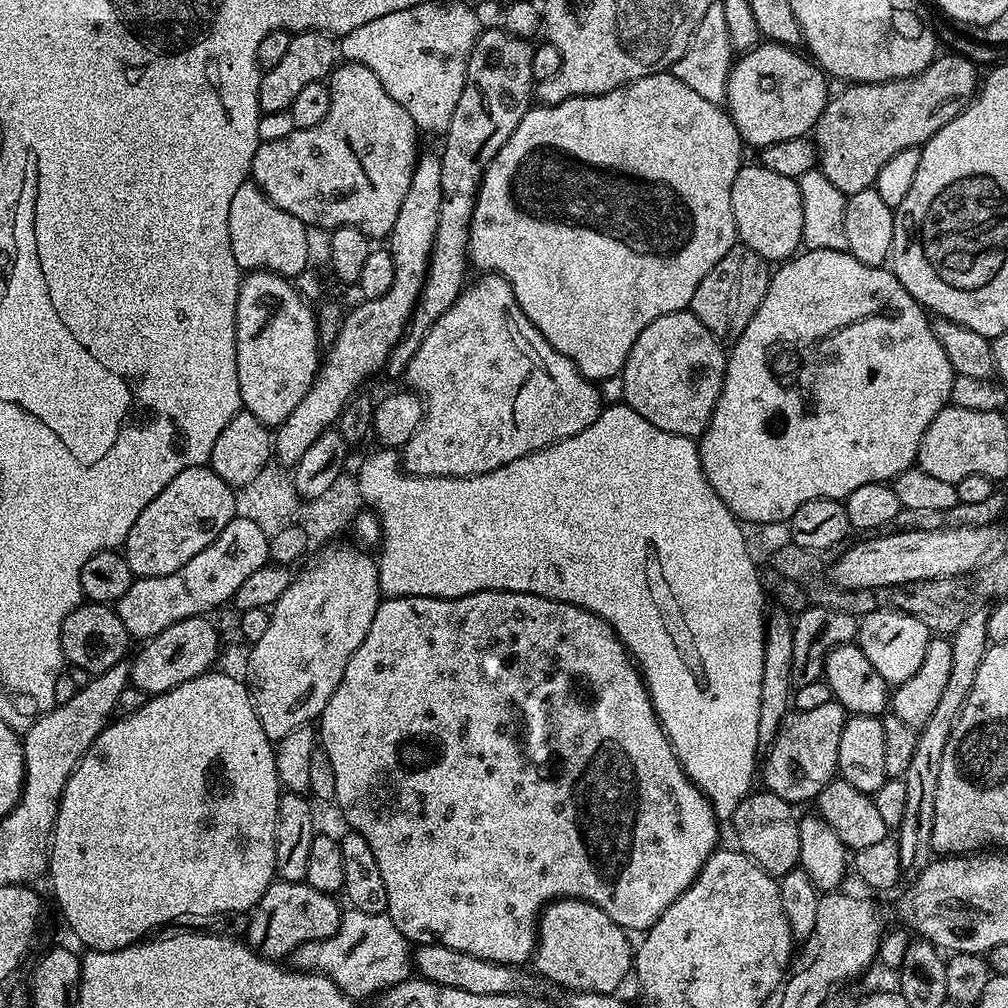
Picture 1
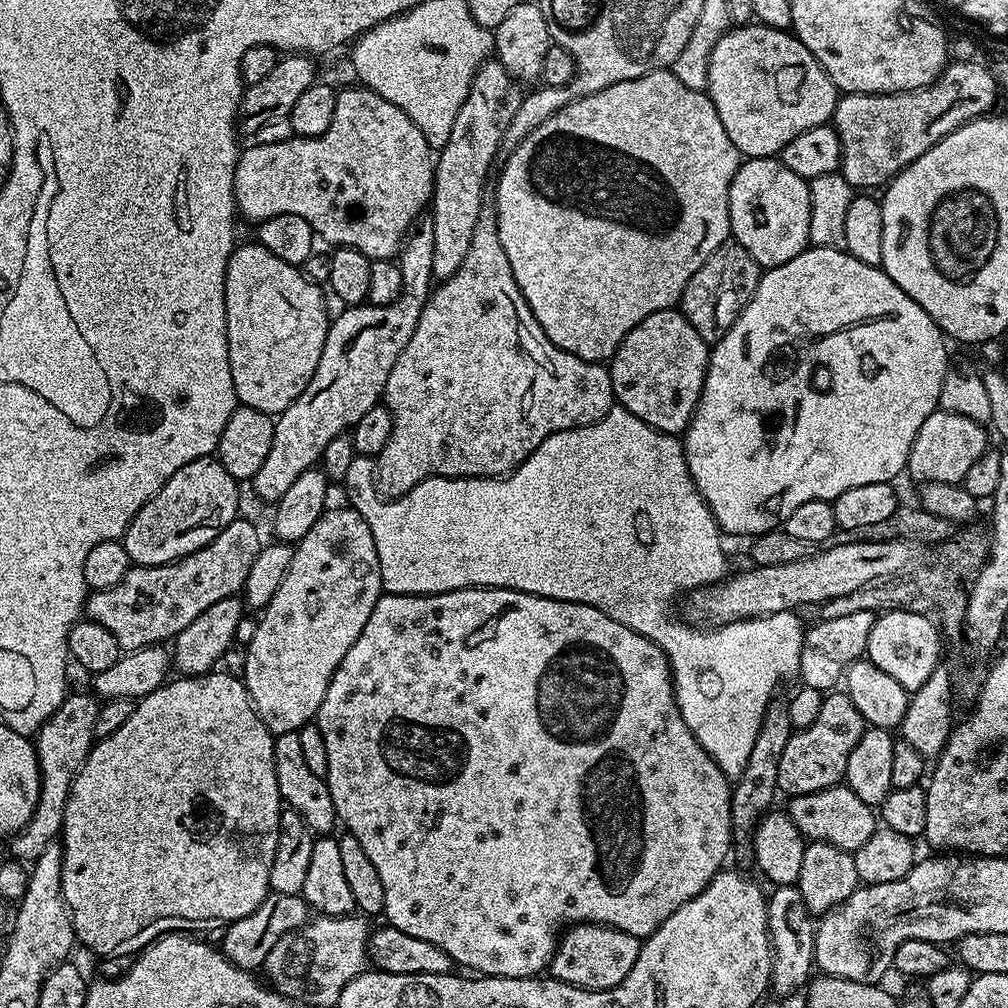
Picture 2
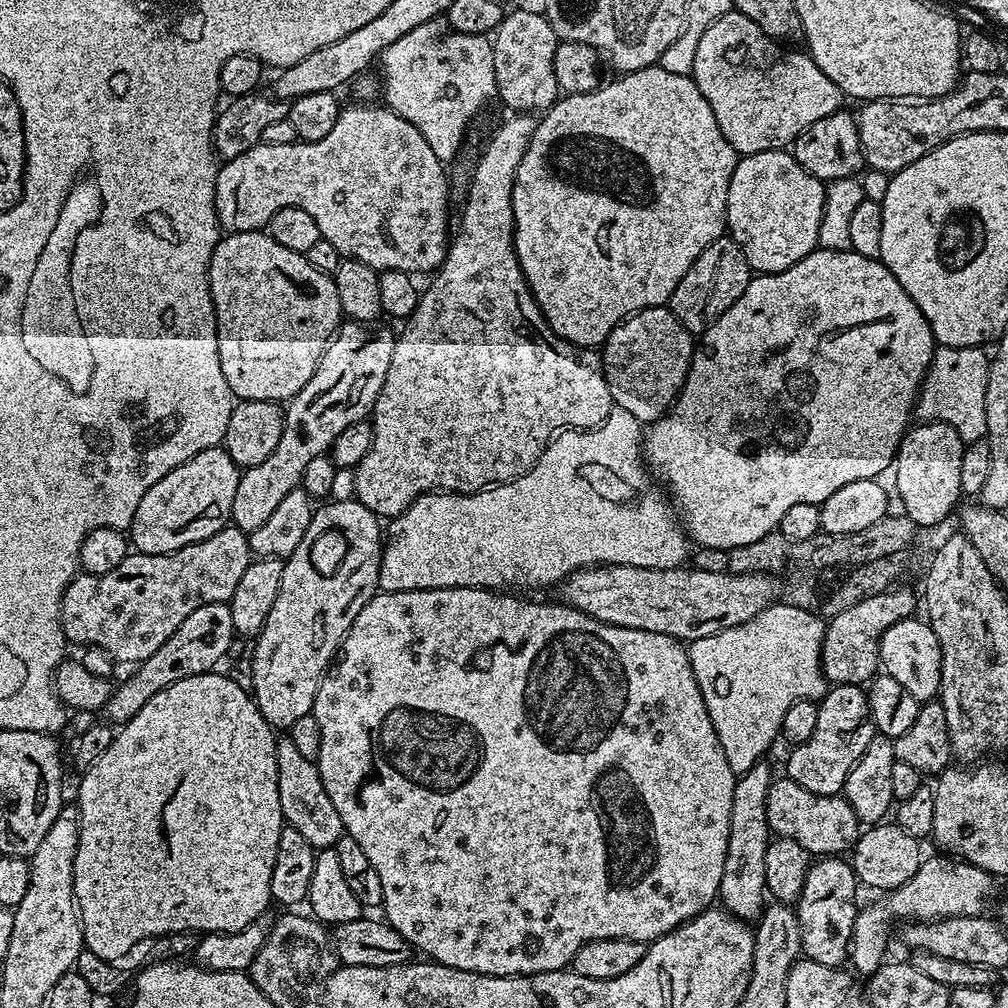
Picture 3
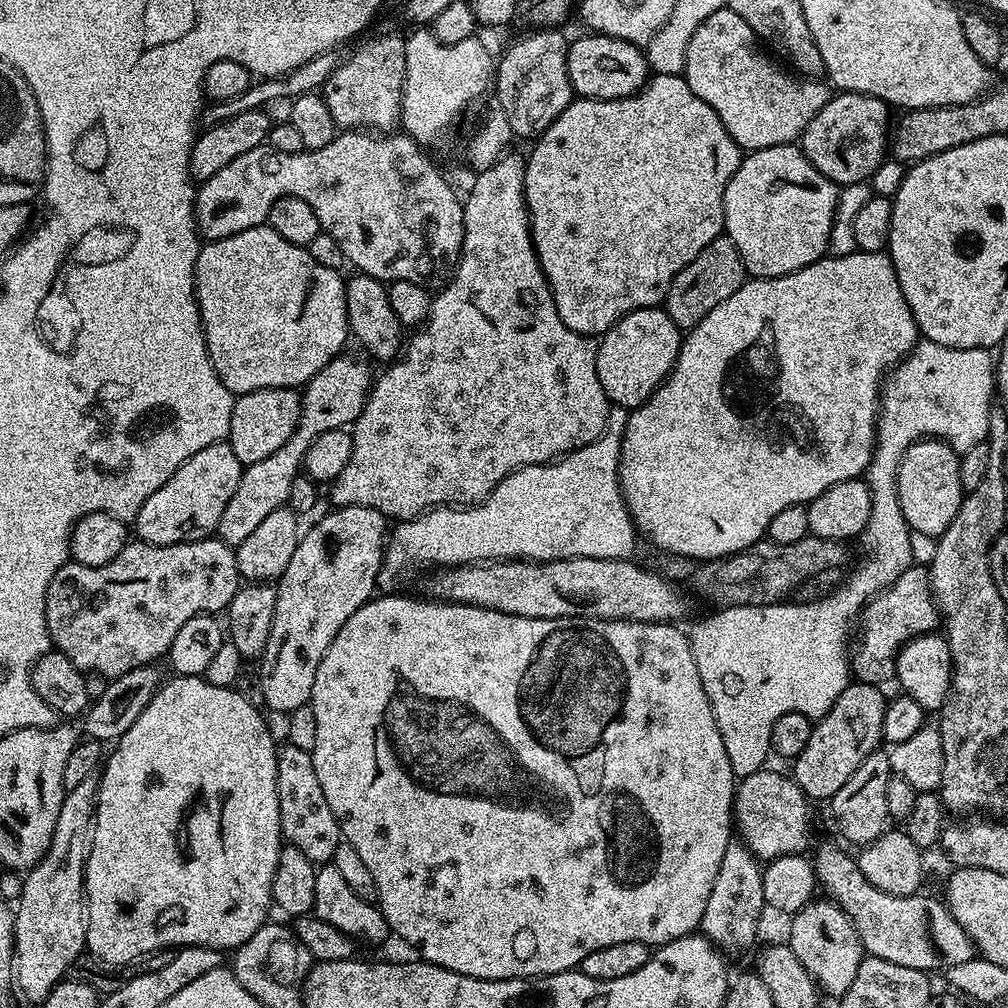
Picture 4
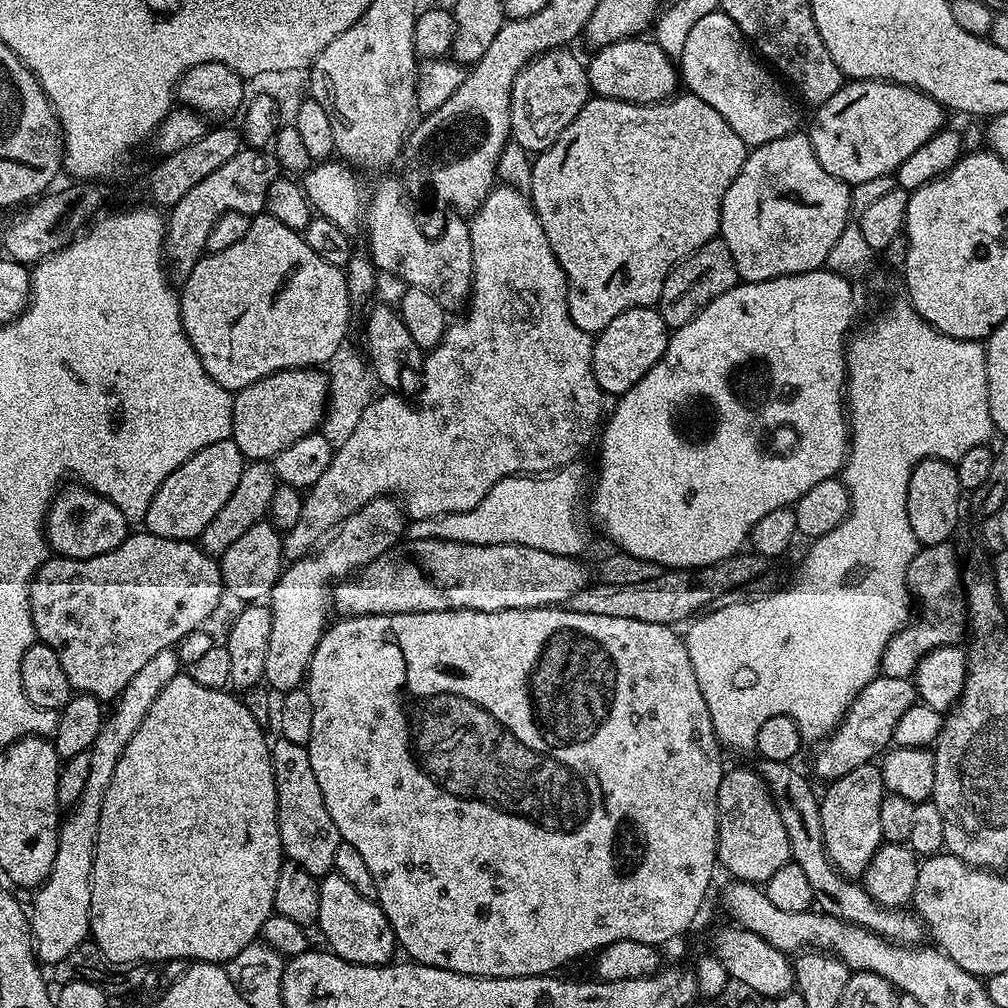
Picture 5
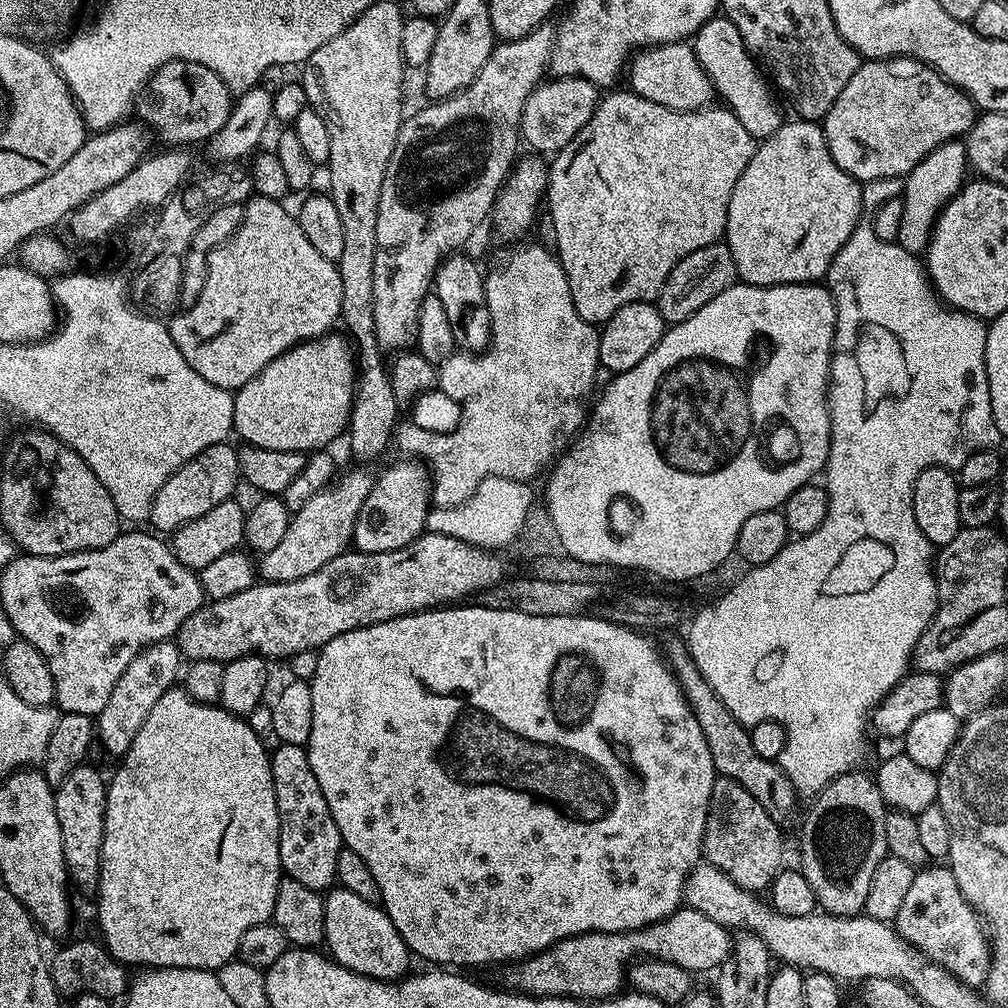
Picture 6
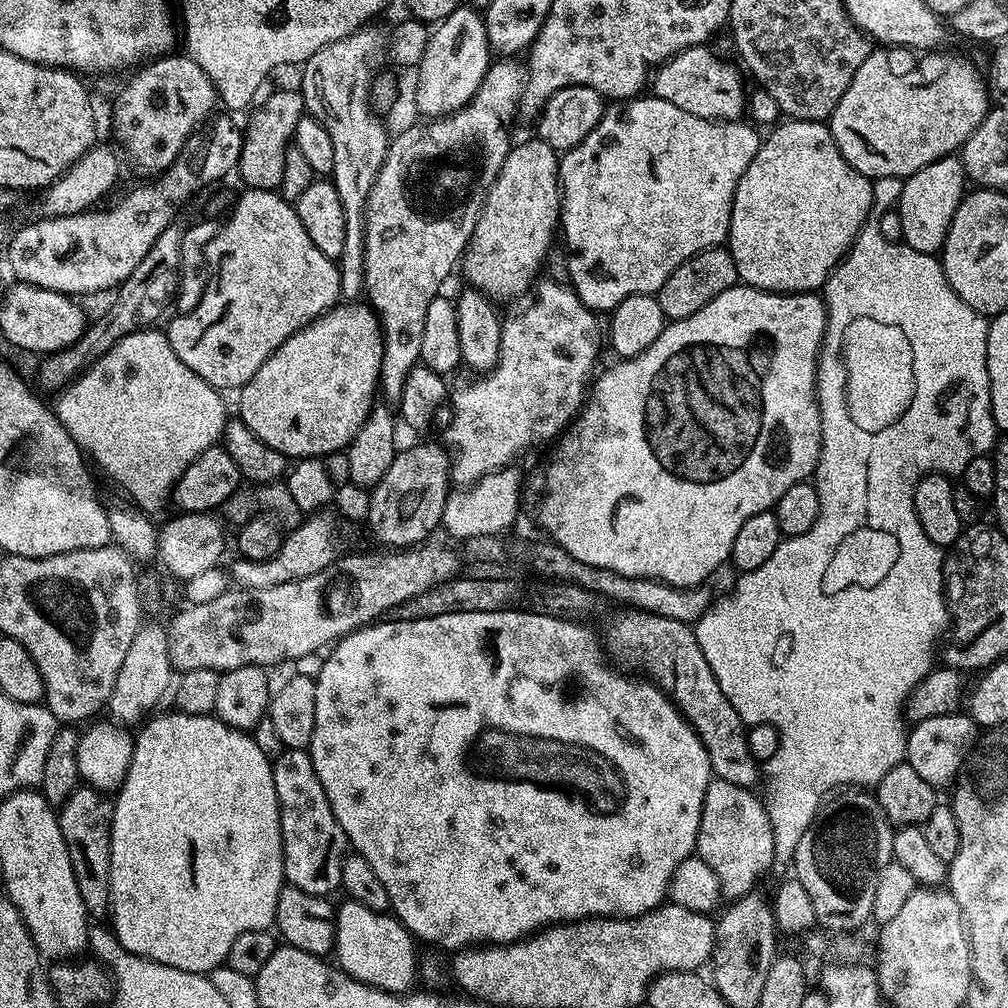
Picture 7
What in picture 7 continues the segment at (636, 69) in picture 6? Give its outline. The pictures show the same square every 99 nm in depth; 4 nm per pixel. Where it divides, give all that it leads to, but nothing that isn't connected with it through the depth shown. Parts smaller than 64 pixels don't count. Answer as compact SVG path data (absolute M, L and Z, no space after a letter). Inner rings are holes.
M708 46L687 48L671 60L665 60L651 77L651 91L666 102L674 102L678 110L686 110L686 114L694 114L698 118L717 122L740 120L743 112L744 115L746 112L745 77L735 63L732 65L730 61L723 60L718 53L711 52L710 49Z

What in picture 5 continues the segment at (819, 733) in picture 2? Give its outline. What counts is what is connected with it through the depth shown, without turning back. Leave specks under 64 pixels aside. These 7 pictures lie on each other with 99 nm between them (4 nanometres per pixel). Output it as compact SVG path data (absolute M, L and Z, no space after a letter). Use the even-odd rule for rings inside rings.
M876 675L856 695L840 725L817 747L821 748L816 752L813 770L824 782L831 782L850 774L850 770L858 770L858 766L873 763L892 744L892 731L898 726L898 718L902 718L917 700L916 685L911 679Z

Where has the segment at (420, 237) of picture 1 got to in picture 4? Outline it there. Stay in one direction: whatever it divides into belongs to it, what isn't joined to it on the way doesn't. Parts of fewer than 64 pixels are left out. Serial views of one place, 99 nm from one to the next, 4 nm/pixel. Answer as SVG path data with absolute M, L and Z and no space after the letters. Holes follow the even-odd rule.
M348 355L337 356L308 381L302 392L298 426L294 434L286 438L284 445L274 450L270 458L262 458L262 462L254 462L245 467L238 482L238 490L234 490L234 498L230 498L230 502L226 502L226 510L222 510L222 518L215 531L219 539L233 546L246 542L246 538L254 534L254 530L269 514L287 505L290 485L296 476L301 475L304 455L314 441L326 434L326 430L351 425L360 417L360 411L368 401L368 393L374 383L374 372L362 361Z

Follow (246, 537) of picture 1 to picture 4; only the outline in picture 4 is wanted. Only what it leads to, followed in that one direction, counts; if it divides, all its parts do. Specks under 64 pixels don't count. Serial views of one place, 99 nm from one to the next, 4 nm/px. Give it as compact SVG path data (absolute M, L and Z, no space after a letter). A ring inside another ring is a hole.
M219 538L191 540L185 544L129 542L122 550L122 554L118 554L118 558L114 558L114 562L106 562L106 566L82 566L75 562L69 562L60 567L58 574L54 574L54 578L50 578L50 586L46 592L46 626L55 651L66 654L66 658L70 658L70 662L74 662L74 666L78 666L80 672L85 674L96 673L107 678L121 676L135 668L141 668L147 664L159 661L159 656L160 659L167 657L178 630L182 630L182 626L186 626L186 622L190 622L190 618L205 614L223 613L241 586L242 577L238 570L235 547Z

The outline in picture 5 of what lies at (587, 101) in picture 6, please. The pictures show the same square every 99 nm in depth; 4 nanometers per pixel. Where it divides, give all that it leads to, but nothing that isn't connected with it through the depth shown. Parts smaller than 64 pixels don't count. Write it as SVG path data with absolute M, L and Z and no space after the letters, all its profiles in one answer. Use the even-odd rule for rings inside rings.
M571 47L555 48L549 52L543 52L541 56L532 59L525 68L514 78L514 86L510 90L510 126L512 127L511 139L518 146L522 146L529 154L539 154L547 150L553 142L578 118L578 110L586 106L590 98L588 87L588 69L583 59L572 53Z

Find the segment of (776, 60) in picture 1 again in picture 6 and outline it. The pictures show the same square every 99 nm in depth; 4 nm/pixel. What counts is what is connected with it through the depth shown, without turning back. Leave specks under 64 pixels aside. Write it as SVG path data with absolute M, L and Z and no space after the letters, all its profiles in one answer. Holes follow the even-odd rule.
M717 14L700 27L696 35L691 37L690 43L702 70L710 78L715 95L724 99L721 101L731 110L734 118L738 118L738 122L742 122L742 126L746 126L746 130L750 130L758 142L774 134L774 130L778 130L782 123L781 101L765 73L746 50L742 34L738 34L738 26L734 26L727 16Z

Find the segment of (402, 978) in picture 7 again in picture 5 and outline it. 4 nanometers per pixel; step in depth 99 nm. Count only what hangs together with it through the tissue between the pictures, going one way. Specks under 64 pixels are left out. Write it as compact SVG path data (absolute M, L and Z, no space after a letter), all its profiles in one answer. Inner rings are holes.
M329 874L320 880L316 924L328 939L327 947L346 962L387 964L398 952L396 935L380 905L370 898L362 898L362 894L341 876Z

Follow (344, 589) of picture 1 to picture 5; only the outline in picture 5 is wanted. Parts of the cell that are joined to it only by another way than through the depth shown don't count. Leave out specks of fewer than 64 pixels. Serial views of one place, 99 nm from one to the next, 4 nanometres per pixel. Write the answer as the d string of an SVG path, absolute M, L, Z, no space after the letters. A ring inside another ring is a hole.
M379 496L366 502L362 510L350 514L350 518L346 518L339 529L323 541L318 554L293 560L281 571L280 580L272 587L270 597L272 629L268 635L263 678L263 683L273 693L292 692L305 683L314 650L324 637L324 629L330 624L328 612L332 608L334 585L396 547L405 532L406 513L403 507L393 497Z

